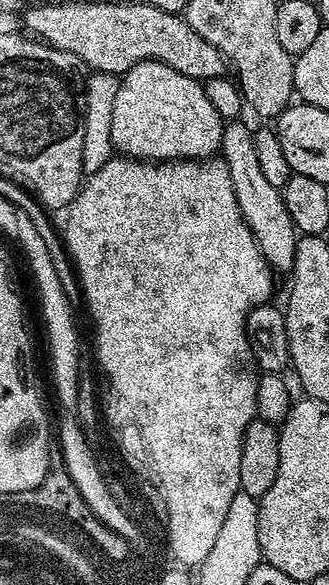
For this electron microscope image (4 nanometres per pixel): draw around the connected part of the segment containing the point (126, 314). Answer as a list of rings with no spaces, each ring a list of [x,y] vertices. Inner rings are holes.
[[[113,156],[106,164],[102,164],[102,168],[98,168],[98,172],[87,175],[75,200],[66,208],[67,214],[68,219],[64,222],[64,242],[68,245],[66,254],[76,267],[82,298],[88,301],[92,322],[96,325],[94,346],[100,351],[104,367],[112,374],[113,386],[116,386],[116,394],[120,394],[120,402],[124,402],[124,406],[128,406],[128,414],[132,414],[132,418],[140,422],[140,430],[144,430],[144,438],[148,438],[148,446],[152,446],[152,458],[156,458],[156,466],[160,466],[160,478],[164,478],[164,495],[167,495],[172,515],[172,546],[175,546],[175,553],[186,562],[199,561],[207,554],[212,539],[218,532],[222,532],[230,500],[234,500],[234,496],[241,493],[242,439],[248,425],[257,417],[257,379],[252,376],[254,363],[248,314],[254,307],[263,306],[271,299],[268,297],[272,294],[274,271],[262,256],[254,240],[254,232],[250,232],[244,222],[238,200],[234,196],[234,188],[230,184],[230,172],[224,159],[219,156],[200,161],[186,158],[145,160]]]

